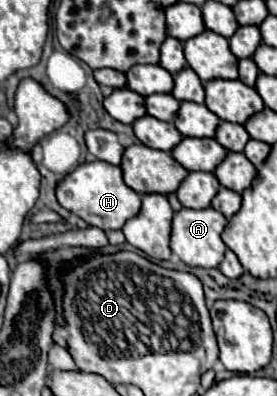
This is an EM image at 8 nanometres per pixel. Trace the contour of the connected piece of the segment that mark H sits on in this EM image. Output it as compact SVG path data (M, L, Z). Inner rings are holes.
M93 161L93 163L81 163L75 171L67 173L55 187L55 195L61 207L65 207L67 211L75 213L77 217L81 217L83 221L87 221L89 225L95 225L103 231L111 231L111 229L121 229L121 225L129 219L135 217L141 209L141 197L129 189L121 177L121 169L115 165L109 165L107 161Z

